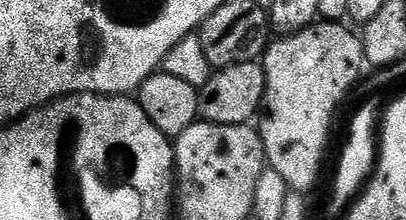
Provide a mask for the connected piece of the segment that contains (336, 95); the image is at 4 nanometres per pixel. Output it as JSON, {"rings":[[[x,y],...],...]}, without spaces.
{"rings":[[[315,22],[294,35],[283,35],[275,39],[264,53],[266,70],[266,98],[264,115],[261,117],[260,135],[266,151],[269,167],[284,178],[284,182],[296,192],[309,193],[309,188],[318,180],[322,168],[322,155],[326,152],[326,139],[330,136],[330,119],[346,91],[358,80],[364,69],[362,41],[338,22]]]}

